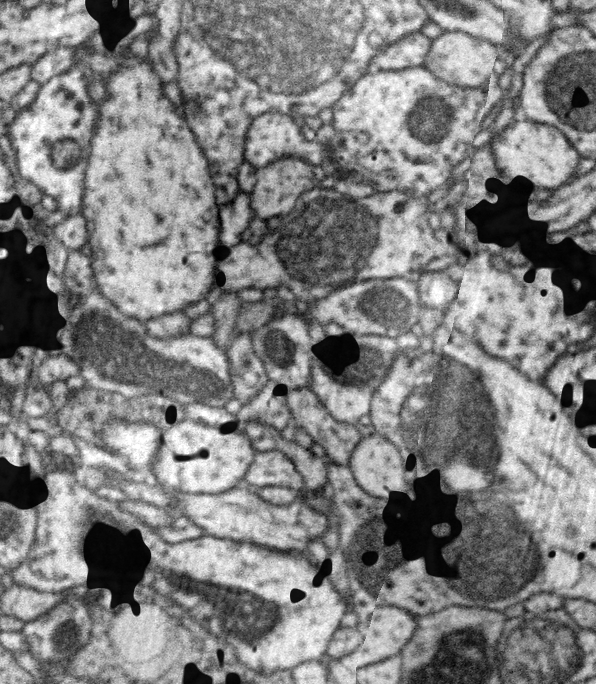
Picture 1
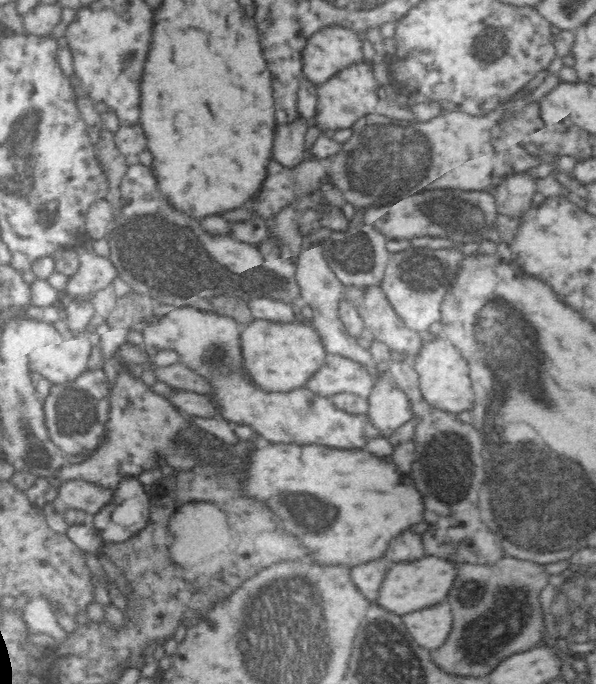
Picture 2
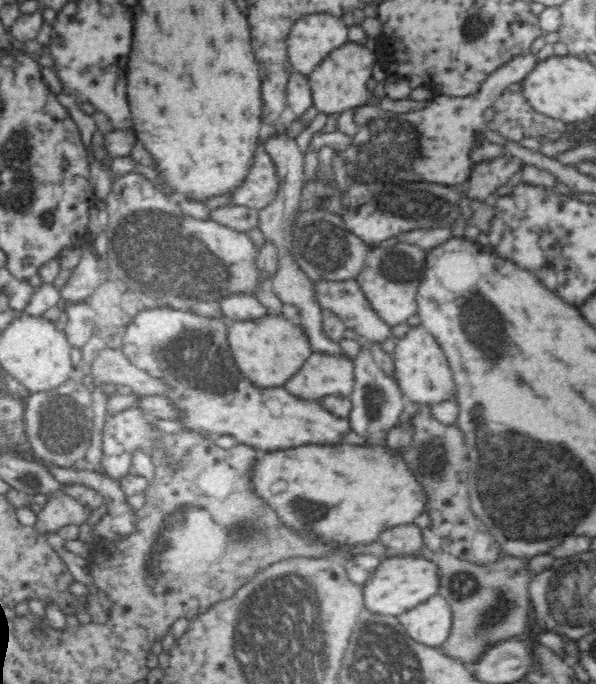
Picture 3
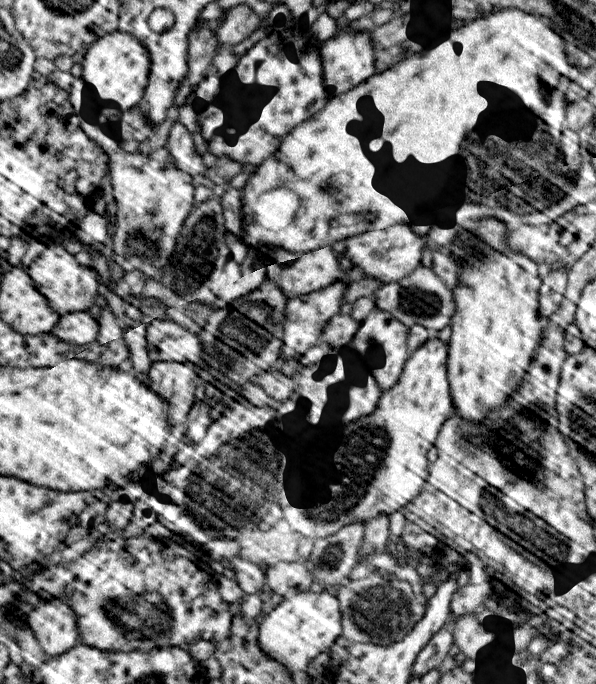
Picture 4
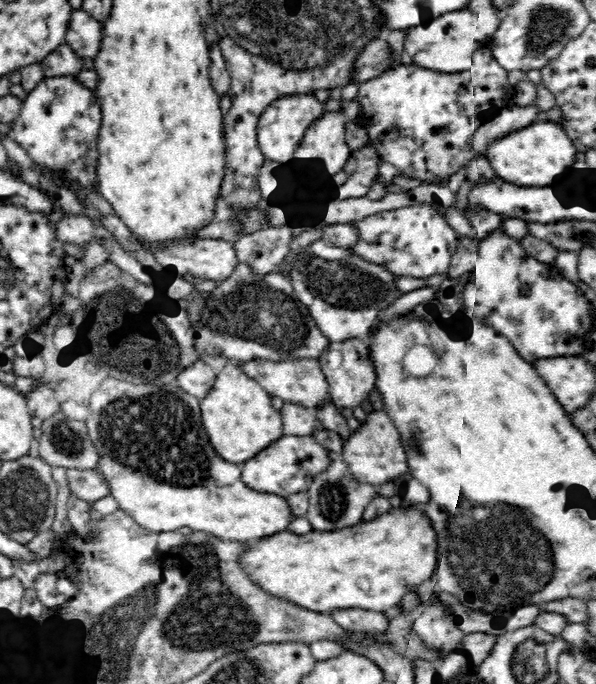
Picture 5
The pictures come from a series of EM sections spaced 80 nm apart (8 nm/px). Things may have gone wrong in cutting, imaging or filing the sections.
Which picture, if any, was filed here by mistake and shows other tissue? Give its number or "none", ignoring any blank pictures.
none

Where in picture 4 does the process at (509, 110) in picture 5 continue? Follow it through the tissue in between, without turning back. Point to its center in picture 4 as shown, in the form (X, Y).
(154, 197)

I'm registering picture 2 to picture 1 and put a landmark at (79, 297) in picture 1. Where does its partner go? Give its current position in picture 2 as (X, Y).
(137, 203)

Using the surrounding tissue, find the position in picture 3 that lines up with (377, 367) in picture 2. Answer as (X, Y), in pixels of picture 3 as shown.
(362, 364)

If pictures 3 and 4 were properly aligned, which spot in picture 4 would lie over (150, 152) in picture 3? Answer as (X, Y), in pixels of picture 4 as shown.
(130, 473)

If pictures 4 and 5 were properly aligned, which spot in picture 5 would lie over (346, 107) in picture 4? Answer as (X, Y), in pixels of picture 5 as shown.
(536, 389)

